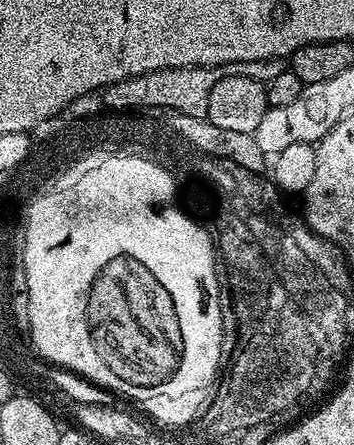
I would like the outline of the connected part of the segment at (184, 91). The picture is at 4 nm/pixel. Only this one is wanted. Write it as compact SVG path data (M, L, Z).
M264 59L255 62L229 62L221 66L185 66L171 69L153 70L149 74L140 74L121 82L119 89L113 89L111 101L121 104L126 111L143 110L147 108L171 108L191 117L205 118L207 102L211 89L217 81L225 76L251 77L260 83L268 84L287 69L282 59Z

